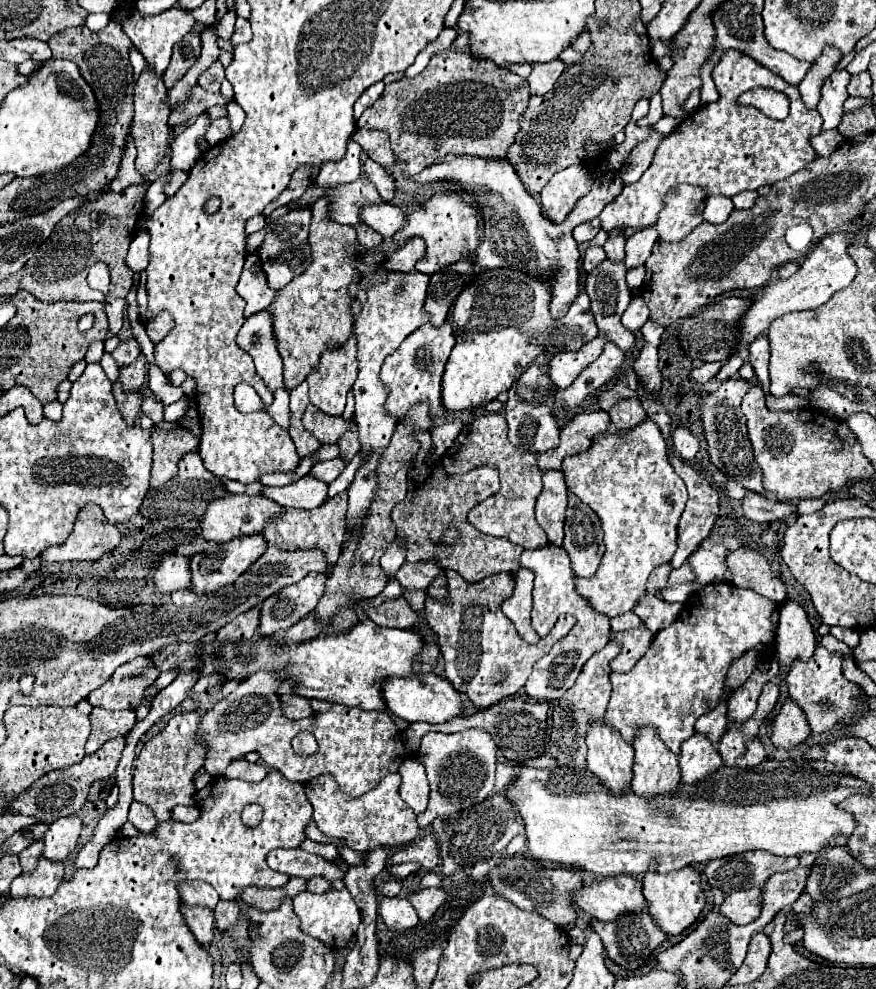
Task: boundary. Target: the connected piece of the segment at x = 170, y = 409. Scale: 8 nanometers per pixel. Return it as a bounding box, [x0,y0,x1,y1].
[165,397,194,421]

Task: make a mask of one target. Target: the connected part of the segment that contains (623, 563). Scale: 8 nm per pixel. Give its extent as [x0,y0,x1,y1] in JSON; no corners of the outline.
[563,421,687,617]

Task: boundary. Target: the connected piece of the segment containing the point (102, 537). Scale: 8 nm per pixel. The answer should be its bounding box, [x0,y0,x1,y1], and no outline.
[41,505,121,561]

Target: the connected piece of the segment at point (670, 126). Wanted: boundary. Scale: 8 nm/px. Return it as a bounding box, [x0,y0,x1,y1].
[653,117,679,135]

